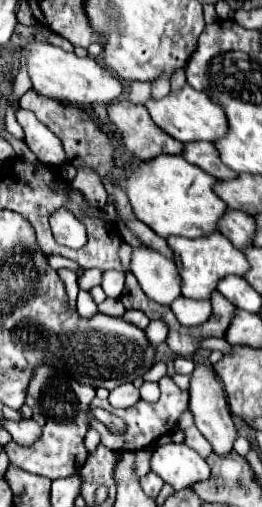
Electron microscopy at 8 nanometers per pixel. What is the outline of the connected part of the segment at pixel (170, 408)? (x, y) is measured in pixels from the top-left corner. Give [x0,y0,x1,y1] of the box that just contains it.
[90,377,188,451]

